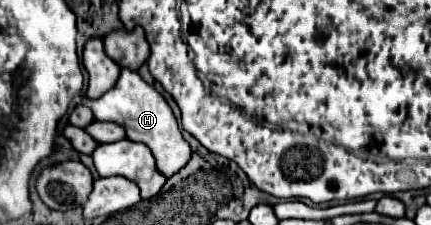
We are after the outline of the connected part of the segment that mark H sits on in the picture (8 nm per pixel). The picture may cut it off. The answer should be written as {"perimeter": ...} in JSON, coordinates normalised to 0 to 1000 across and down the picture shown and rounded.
{"perimeter":[[[283,307],[278,351],[265,396],[255,396],[246,422],[237,422],[232,440],[218,440],[218,449],[195,431],[190,458],[218,493],[218,520],[227,538],[278,547],[292,573],[292,609],[302,627],[325,627],[325,636],[343,644],[353,689],[362,698],[371,769],[381,769],[385,787],[399,787],[408,760],[418,760],[436,724],[445,671],[441,671],[436,627],[422,609],[422,591],[413,573],[413,547],[408,547],[408,520],[404,520],[394,467],[316,316]]]}

